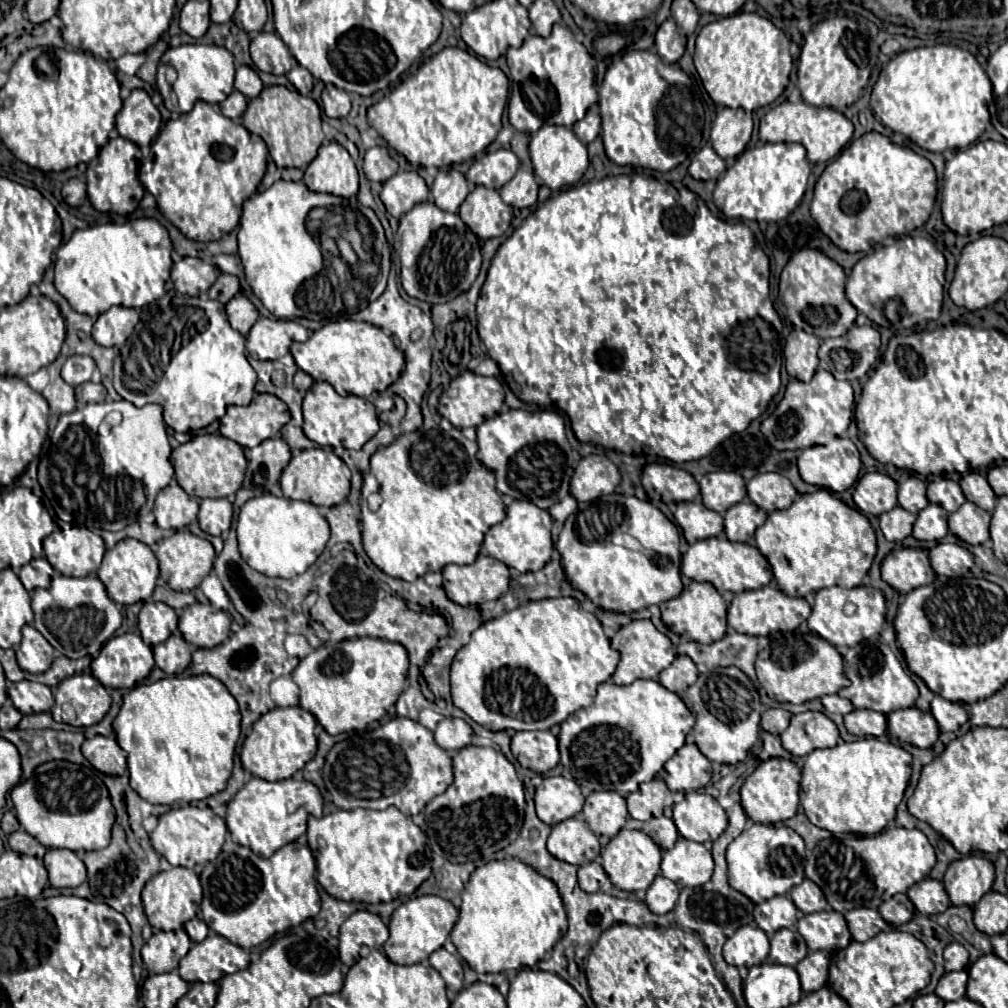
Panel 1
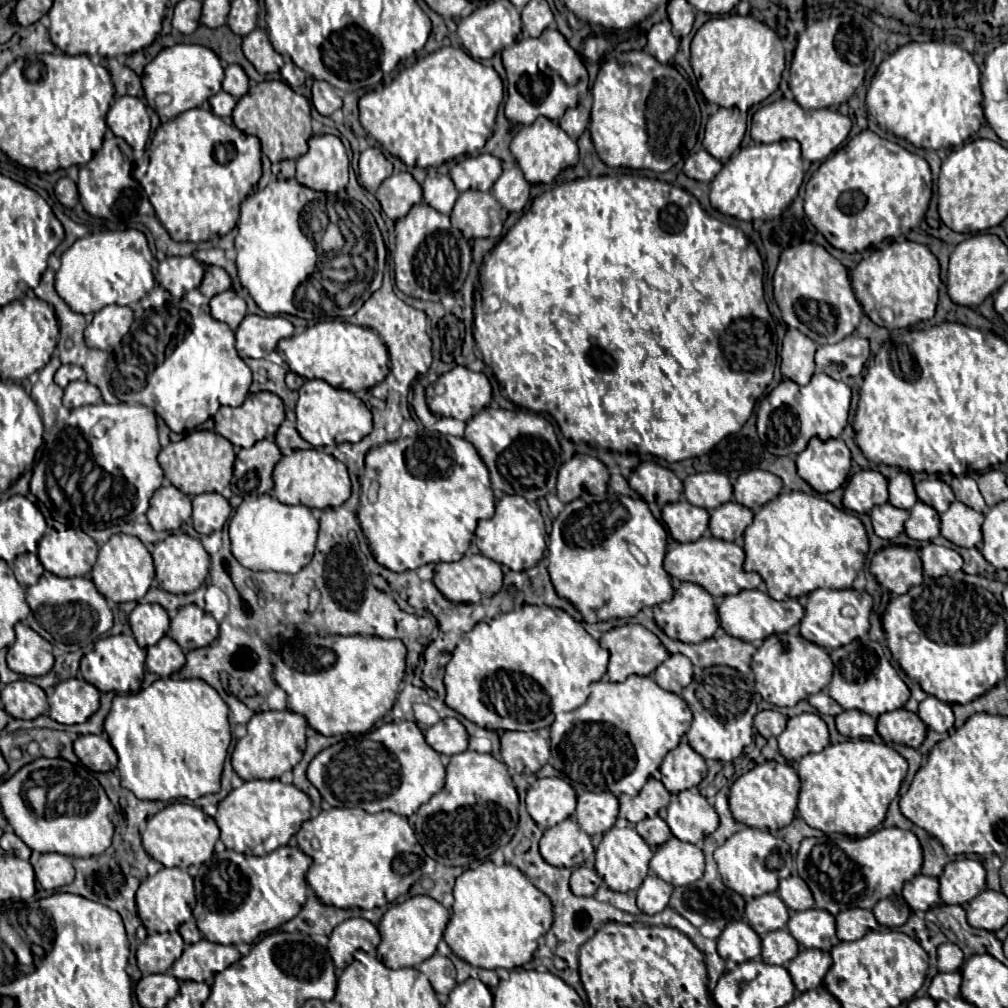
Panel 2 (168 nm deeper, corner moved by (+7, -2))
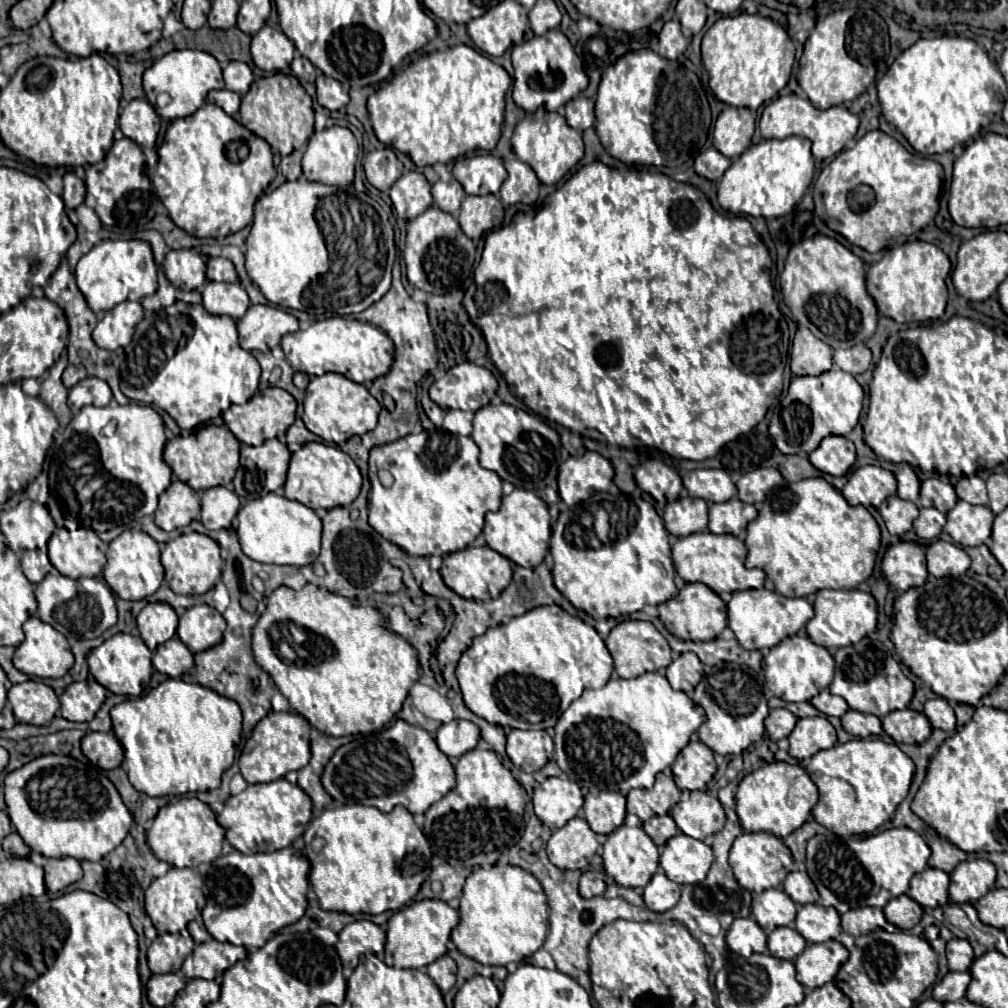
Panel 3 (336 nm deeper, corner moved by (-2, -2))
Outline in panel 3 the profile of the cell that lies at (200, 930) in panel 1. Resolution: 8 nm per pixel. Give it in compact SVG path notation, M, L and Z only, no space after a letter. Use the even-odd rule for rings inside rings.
M189 922L189 934L193 936L195 944L201 944L201 942L211 940L211 934L209 934L209 932L205 930L205 926L199 924L199 922Z

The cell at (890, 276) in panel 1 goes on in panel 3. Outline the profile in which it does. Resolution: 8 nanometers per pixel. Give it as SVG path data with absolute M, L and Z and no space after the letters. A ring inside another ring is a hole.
M921 240L905 242L897 248L885 252L885 256L871 264L867 272L867 292L877 302L883 316L897 322L925 322L941 318L947 305L945 278L951 272L951 262L947 254L935 244Z

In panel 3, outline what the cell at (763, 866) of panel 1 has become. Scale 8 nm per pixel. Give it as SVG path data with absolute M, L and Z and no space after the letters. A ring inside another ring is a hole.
M743 832L741 836L735 838L731 854L729 854L729 864L733 868L733 874L737 882L747 888L749 892L763 892L767 888L777 888L789 874L793 866L793 858L789 848L775 836L767 832ZM783 854L783 860L781 860Z

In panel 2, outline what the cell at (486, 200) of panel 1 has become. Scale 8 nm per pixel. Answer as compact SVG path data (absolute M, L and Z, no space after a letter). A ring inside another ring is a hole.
M466 190L460 194L460 198L454 204L452 210L452 224L464 234L464 238L496 238L500 236L503 229L501 218L502 209L490 192L480 190ZM490 211L495 213L491 214ZM490 215L495 215L491 218Z

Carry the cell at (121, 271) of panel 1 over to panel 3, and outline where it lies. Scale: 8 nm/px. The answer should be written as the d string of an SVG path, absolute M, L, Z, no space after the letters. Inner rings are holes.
M103 240L97 246L93 246L91 252L87 252L77 268L75 268L75 278L79 290L85 294L85 300L93 312L103 312L111 310L113 306L125 302L125 300L141 300L149 294L155 294L157 290L157 268L153 262L153 252L147 242L141 240Z

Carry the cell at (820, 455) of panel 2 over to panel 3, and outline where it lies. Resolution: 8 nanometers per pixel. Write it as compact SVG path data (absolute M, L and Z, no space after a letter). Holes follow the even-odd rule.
M829 436L823 438L817 450L809 454L809 460L825 474L843 476L855 464L855 446L845 436Z

